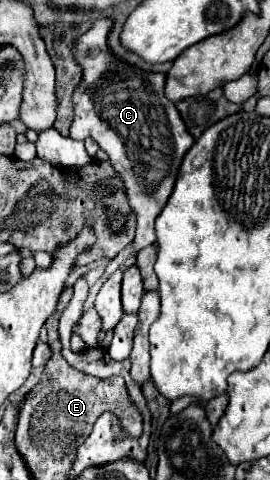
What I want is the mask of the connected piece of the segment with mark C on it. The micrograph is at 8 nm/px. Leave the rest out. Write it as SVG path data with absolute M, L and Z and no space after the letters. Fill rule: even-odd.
M97 20L75 44L75 60L83 68L83 78L73 92L75 120L71 124L71 136L75 140L85 140L87 136L91 136L99 144L99 148L103 148L109 154L109 162L123 178L131 208L137 214L137 232L133 246L139 252L141 248L155 242L155 218L167 204L179 174L179 166L195 140L187 132L185 122L181 120L181 114L175 108L175 104L165 96L165 74L147 74L143 70L117 62L107 50L109 28L109 20Z

